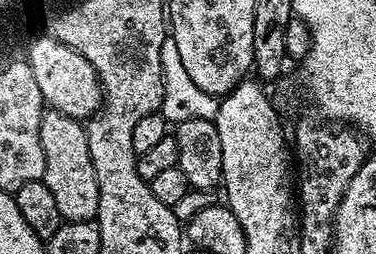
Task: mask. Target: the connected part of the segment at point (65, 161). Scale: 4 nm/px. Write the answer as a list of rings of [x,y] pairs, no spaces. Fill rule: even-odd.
[[[48,108],[41,119],[41,151],[45,151],[42,181],[53,191],[64,221],[95,221],[99,216],[99,184],[89,159],[89,139],[82,120]]]

